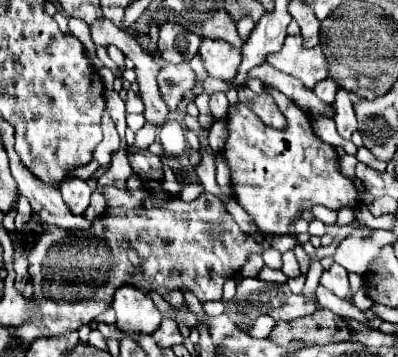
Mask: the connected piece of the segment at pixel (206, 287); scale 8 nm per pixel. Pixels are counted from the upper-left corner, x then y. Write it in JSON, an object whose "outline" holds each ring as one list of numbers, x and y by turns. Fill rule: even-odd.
{"outline":[[103,187,103,195,109,203,107,223,113,221,113,229,125,229,129,247,137,251,143,263,141,285,145,291,157,291,159,295,169,291,191,291,201,303,221,301,223,283,243,269,249,255,263,253,263,247,255,243,255,237,245,235,239,229,215,195,203,193,191,203,177,197,159,203,153,195,145,193,145,189,119,191,115,187],[205,223,219,223,223,235,213,239,207,233,207,227,203,227]]}

